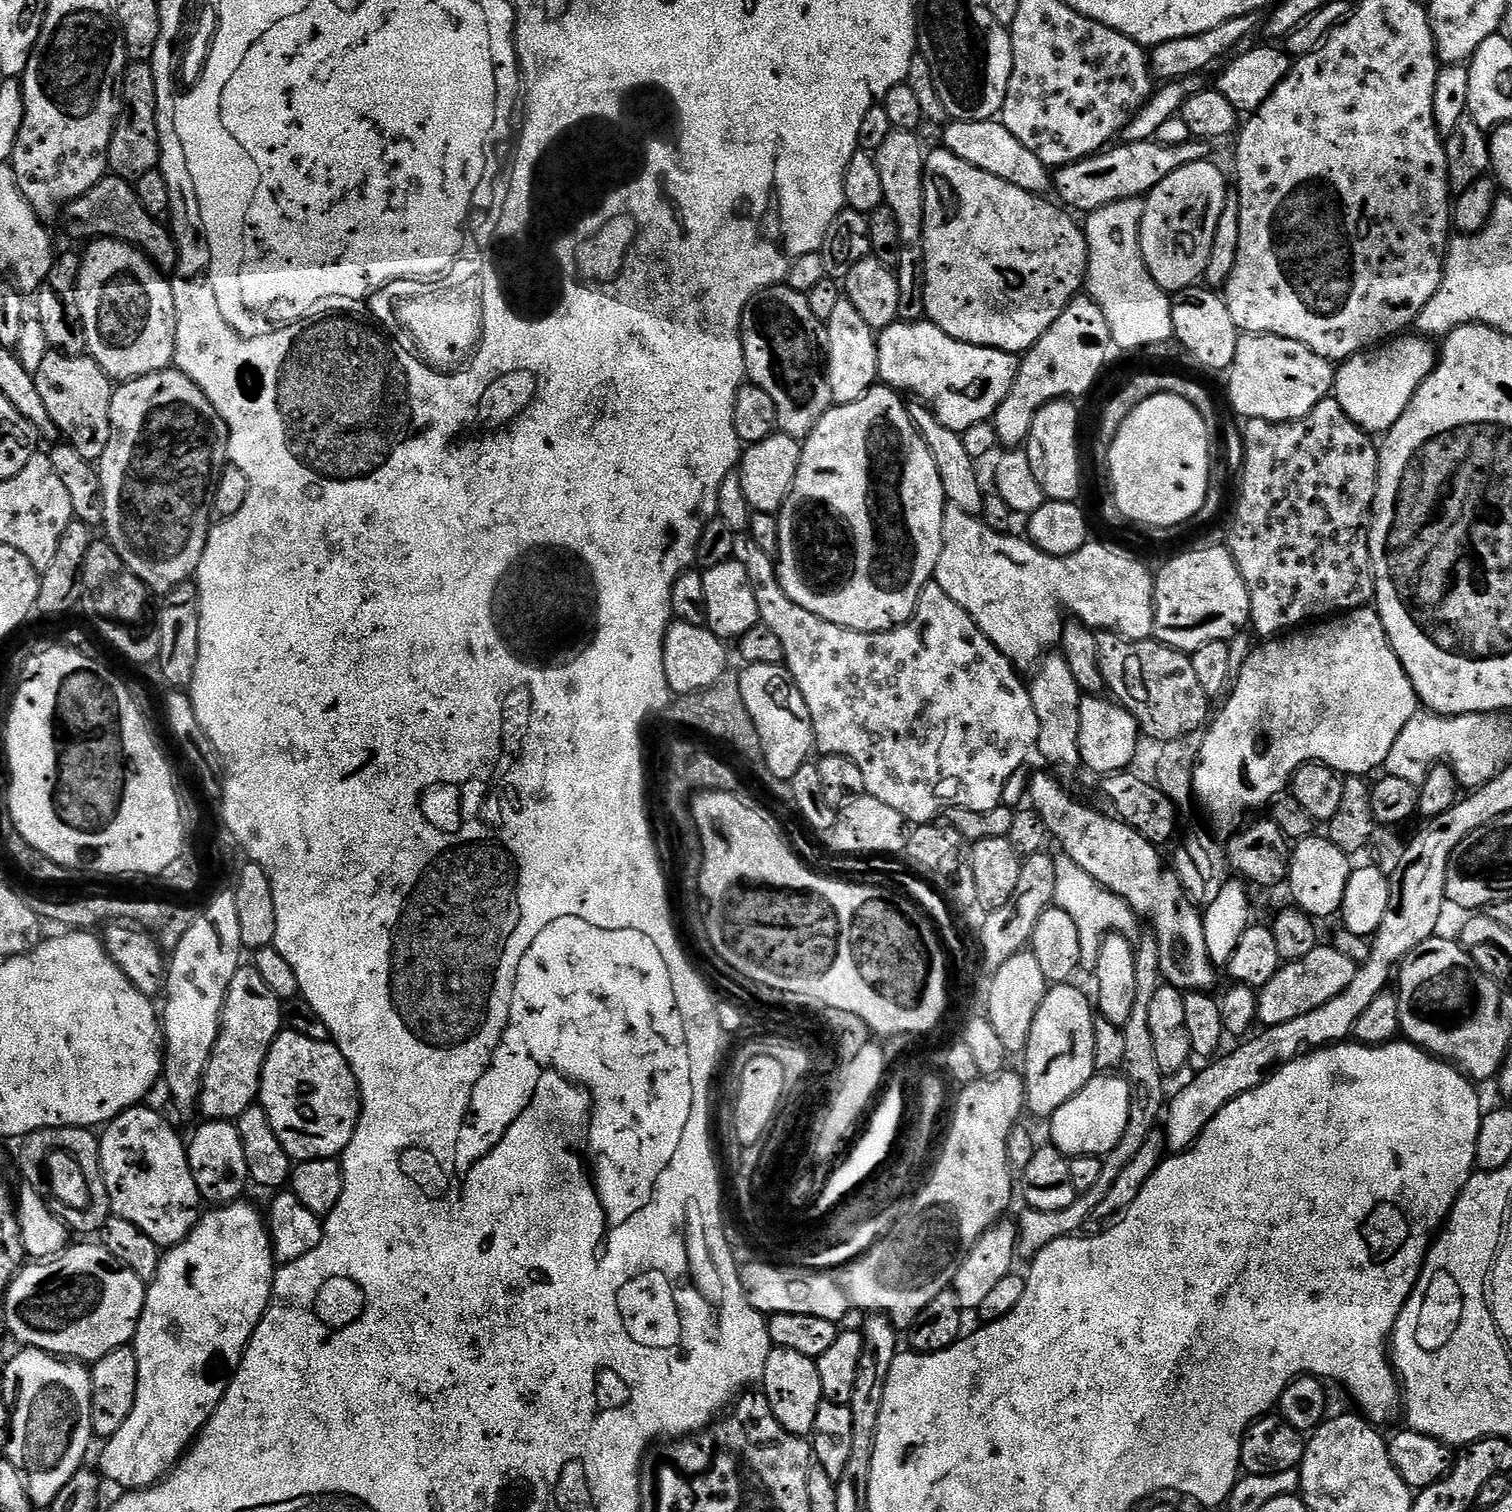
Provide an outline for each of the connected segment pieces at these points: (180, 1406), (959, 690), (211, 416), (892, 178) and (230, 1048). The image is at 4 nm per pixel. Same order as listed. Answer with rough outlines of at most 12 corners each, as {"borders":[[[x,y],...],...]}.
{"borders":[[[205,1211],[161,1255],[130,1418],[100,1452],[160,1483],[272,1299],[265,1217]],[[742,559],[820,756],[912,826],[1001,807],[1038,742],[1016,665],[930,582],[834,626]],[[175,366],[112,393],[102,528],[189,583],[228,427]],[[892,129],[874,153],[898,218],[901,320],[926,313],[924,162],[916,132]],[[254,966],[230,978],[198,1112],[253,1107],[282,1002]]]}

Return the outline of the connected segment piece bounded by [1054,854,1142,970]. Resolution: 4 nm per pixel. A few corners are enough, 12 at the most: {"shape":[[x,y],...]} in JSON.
{"shape":[[1055,857],[1055,907],[1092,970],[1104,937],[1141,935],[1137,914],[1082,866]]}

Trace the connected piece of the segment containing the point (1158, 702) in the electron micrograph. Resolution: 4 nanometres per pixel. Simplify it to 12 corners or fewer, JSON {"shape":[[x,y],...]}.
{"shape":[[1096,632],[1107,691],[1156,742],[1209,723],[1192,657]]}

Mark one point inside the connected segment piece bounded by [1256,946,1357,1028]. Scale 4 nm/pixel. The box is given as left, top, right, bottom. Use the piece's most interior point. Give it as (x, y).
(1301, 985)

